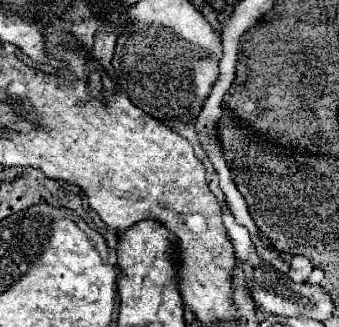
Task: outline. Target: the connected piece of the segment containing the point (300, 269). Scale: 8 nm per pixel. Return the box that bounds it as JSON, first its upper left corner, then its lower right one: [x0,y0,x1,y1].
[289,255,313,281]

